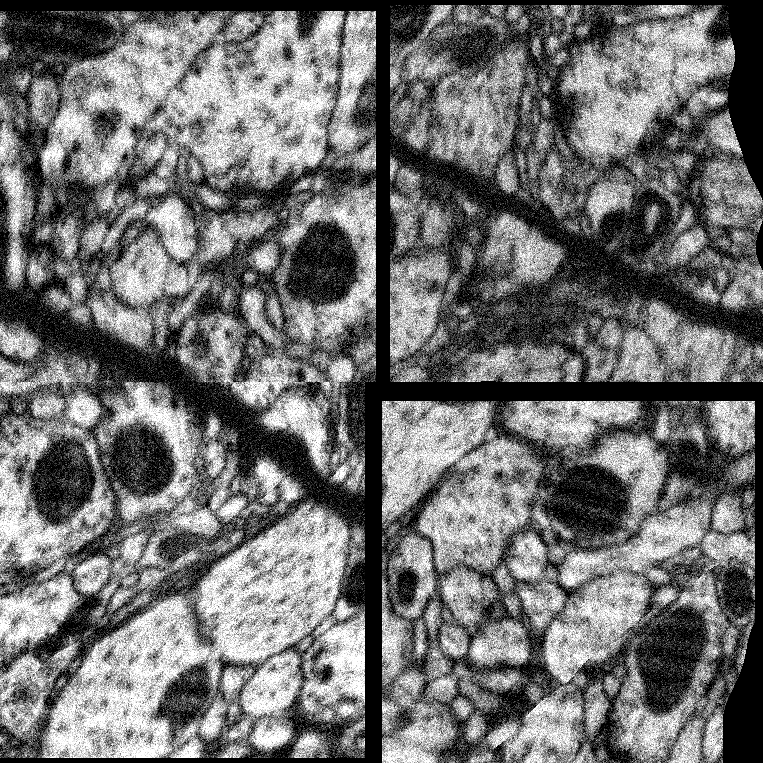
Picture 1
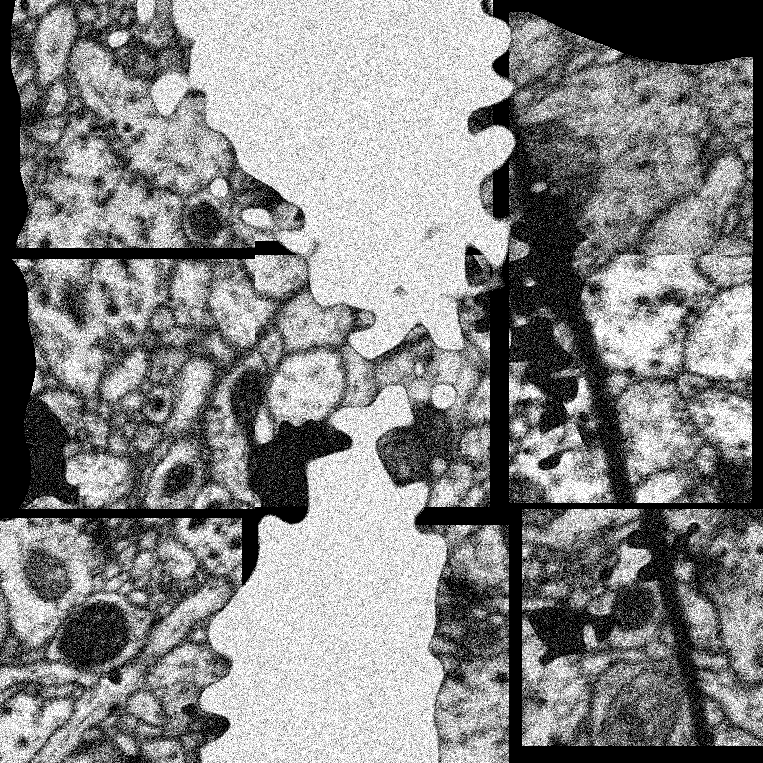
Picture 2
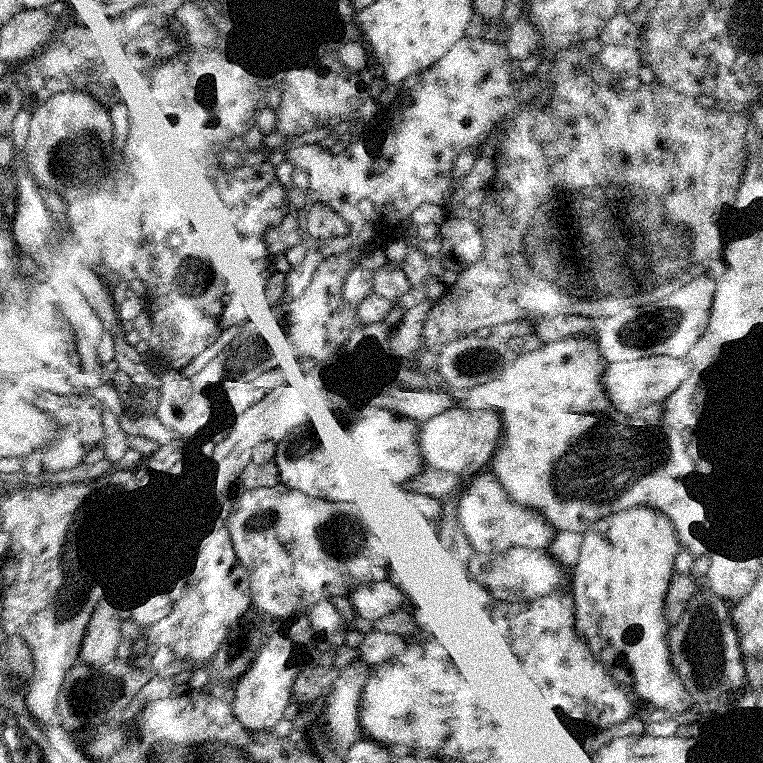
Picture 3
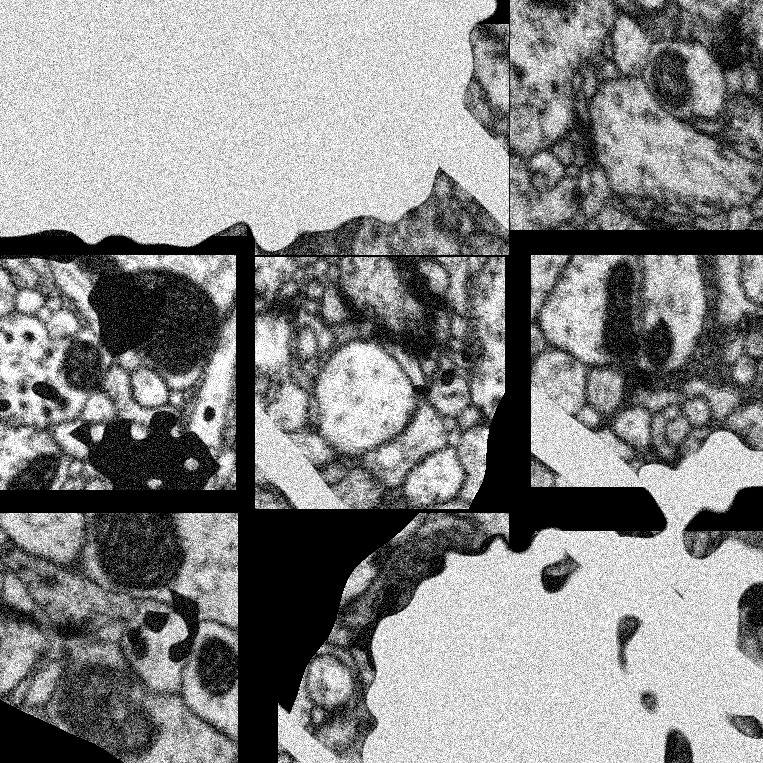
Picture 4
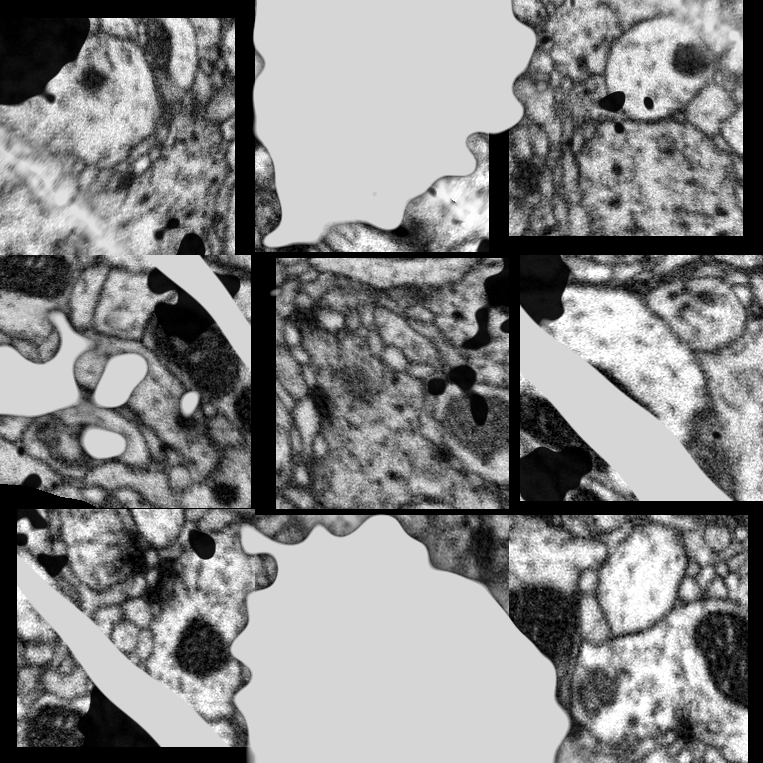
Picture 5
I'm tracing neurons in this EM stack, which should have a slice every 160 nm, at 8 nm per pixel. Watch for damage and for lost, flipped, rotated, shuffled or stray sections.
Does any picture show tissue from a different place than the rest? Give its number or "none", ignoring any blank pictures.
1

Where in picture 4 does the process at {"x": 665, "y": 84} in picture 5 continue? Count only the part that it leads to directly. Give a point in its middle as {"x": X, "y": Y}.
{"x": 366, "y": 398}

